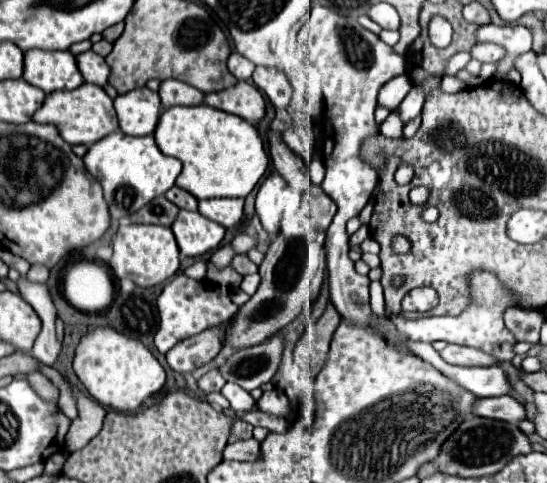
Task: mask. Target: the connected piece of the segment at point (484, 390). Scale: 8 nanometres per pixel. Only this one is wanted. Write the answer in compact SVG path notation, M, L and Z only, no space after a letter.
M440 356L434 360L434 366L450 380L466 388L478 398L486 396L504 396L512 390L506 374L498 366L452 366Z

